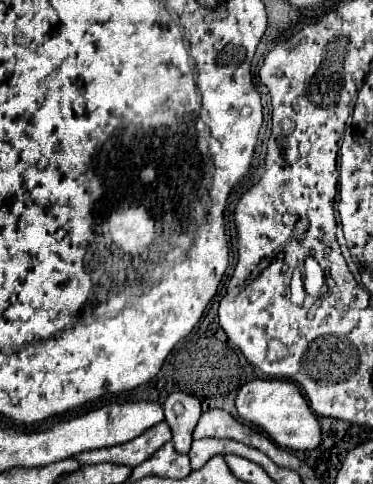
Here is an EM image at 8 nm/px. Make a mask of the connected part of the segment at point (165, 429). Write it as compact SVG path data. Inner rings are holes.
M160 422L152 428L148 428L142 436L138 436L136 440L130 440L128 444L120 444L120 446L110 446L110 448L102 448L102 450L90 450L84 454L78 454L76 460L86 464L100 464L100 462L118 462L118 464L126 464L130 468L142 464L144 460L148 460L160 446L164 446L166 442L172 440L172 432L170 426L166 422Z

